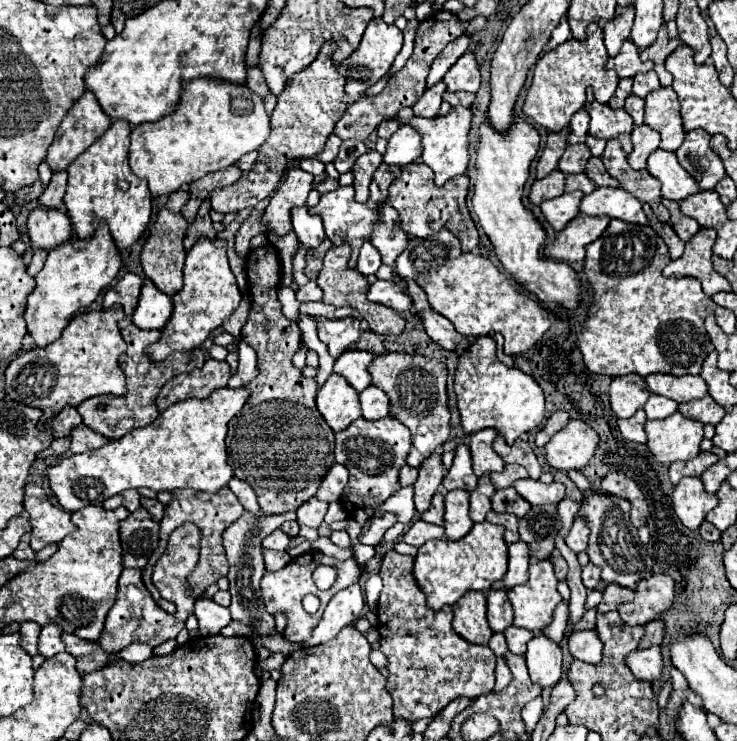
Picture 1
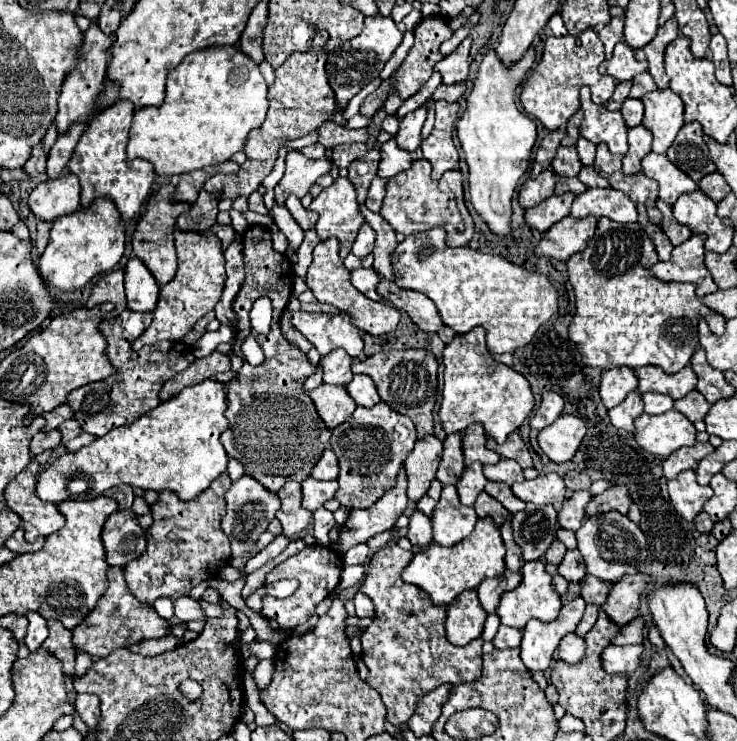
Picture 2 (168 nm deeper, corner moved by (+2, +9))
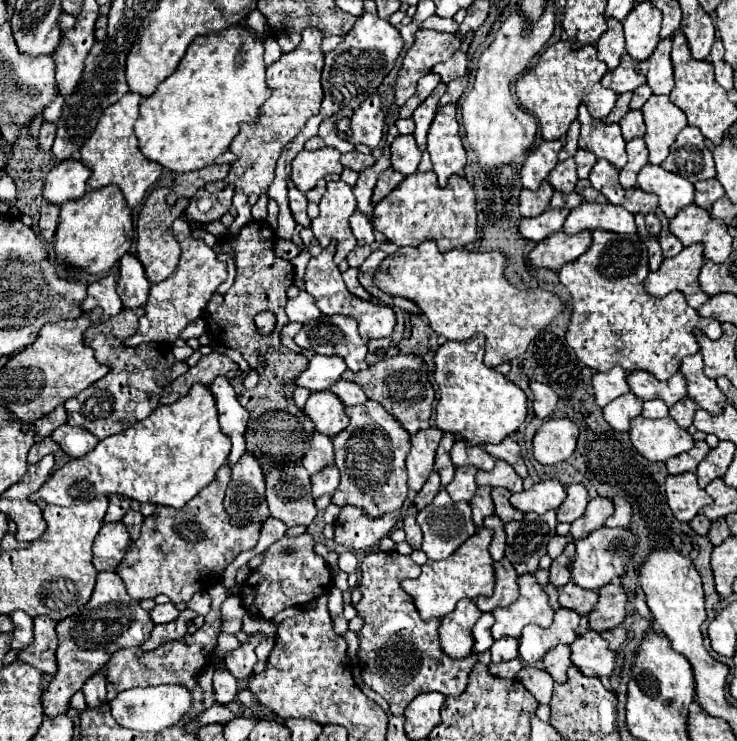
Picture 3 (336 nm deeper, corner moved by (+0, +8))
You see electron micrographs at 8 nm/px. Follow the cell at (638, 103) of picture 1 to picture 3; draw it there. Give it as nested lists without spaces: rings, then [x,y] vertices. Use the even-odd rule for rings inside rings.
[[[630,110],[622,120],[620,120],[620,128],[622,128],[622,136],[624,140],[632,140],[638,136],[644,136],[644,120],[642,120],[642,112],[640,110]]]

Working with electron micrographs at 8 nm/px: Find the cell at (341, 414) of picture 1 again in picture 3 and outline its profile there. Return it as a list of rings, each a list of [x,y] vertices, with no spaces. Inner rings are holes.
[[[322,390],[322,392],[312,392],[304,412],[308,412],[308,416],[314,420],[316,430],[326,434],[326,436],[336,436],[340,430],[346,428],[348,424],[348,416],[344,412],[344,404],[340,402],[340,398],[330,392],[330,390]]]

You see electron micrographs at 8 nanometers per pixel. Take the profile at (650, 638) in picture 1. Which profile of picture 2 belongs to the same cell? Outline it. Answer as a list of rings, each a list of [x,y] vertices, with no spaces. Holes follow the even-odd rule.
[[[640,617],[632,619],[626,627],[620,629],[620,633],[612,639],[614,645],[630,645],[630,643],[642,643],[644,635],[644,621]]]

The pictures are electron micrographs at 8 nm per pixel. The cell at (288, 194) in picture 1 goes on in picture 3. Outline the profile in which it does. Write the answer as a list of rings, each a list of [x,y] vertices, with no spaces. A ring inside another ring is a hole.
[[[322,148],[316,152],[302,150],[292,160],[292,182],[300,192],[308,192],[316,182],[328,174],[340,174],[344,168],[340,164],[340,152],[334,148]]]

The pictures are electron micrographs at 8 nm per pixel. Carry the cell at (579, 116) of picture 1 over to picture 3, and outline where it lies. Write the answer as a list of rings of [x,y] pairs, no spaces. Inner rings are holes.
[[[574,120],[570,124],[568,134],[566,134],[566,144],[560,150],[560,160],[566,160],[566,158],[570,158],[570,156],[576,154],[576,150],[578,150],[578,136],[580,136],[580,122]]]

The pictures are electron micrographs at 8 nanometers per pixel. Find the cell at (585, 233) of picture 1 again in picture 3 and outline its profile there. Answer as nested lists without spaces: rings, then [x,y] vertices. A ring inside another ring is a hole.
[[[560,230],[554,236],[548,236],[544,242],[538,242],[536,248],[528,254],[528,260],[534,268],[560,270],[566,262],[572,262],[580,254],[584,254],[588,244],[590,232],[566,234]]]

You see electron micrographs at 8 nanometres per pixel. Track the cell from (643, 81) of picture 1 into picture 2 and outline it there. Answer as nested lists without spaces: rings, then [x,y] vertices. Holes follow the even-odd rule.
[[[640,73],[634,81],[632,81],[632,91],[630,91],[630,97],[634,99],[642,99],[648,91],[654,91],[656,85],[652,81],[652,77],[648,73]]]

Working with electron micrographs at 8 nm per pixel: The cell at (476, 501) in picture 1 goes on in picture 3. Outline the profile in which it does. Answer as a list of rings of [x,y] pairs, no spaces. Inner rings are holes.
[[[476,466],[456,468],[454,480],[452,480],[452,482],[448,484],[448,488],[446,488],[446,492],[452,496],[452,500],[456,500],[456,502],[470,502],[470,500],[472,500],[472,496],[474,496],[476,490],[478,490],[476,472],[478,472]]]

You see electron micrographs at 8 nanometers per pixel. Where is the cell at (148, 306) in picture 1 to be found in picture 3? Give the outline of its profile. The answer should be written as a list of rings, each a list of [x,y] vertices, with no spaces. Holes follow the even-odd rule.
[[[124,254],[120,260],[120,278],[118,278],[118,296],[124,308],[144,306],[148,302],[150,286],[152,284],[144,272],[142,262],[132,254]]]

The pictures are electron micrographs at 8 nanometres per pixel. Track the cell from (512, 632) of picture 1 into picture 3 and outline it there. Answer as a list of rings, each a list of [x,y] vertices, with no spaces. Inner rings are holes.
[[[504,636],[500,640],[496,640],[490,648],[492,652],[492,662],[504,662],[504,660],[512,660],[518,656],[518,638],[512,636]]]

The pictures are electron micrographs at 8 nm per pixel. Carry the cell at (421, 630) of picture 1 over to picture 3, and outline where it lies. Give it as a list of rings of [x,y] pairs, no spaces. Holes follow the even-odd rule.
[[[396,550],[366,554],[360,564],[360,592],[362,600],[356,610],[364,616],[360,636],[360,668],[362,680],[374,692],[378,692],[388,704],[394,716],[402,716],[406,706],[422,692],[442,692],[446,696],[458,696],[468,686],[472,666],[478,662],[478,654],[472,652],[466,658],[450,658],[440,648],[438,624],[440,620],[422,620],[412,598],[402,590],[400,582],[404,574],[420,574],[420,566]]]

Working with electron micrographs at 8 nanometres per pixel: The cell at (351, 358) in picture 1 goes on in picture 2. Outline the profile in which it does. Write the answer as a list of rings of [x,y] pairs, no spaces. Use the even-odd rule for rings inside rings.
[[[334,349],[332,353],[324,355],[318,363],[322,367],[322,381],[330,385],[348,385],[352,379],[352,357],[342,351]]]

